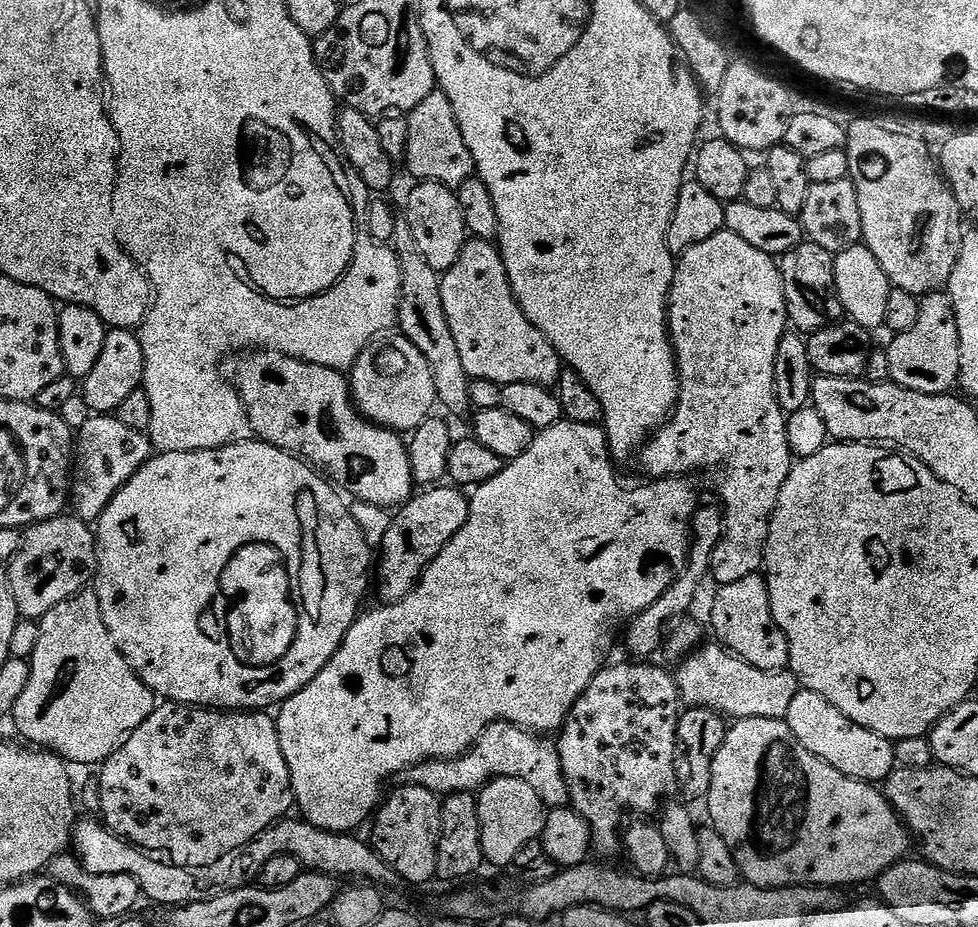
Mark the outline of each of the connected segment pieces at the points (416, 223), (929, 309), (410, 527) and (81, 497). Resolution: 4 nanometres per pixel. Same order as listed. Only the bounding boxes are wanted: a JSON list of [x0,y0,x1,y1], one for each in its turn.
[[403,182,469,274],[886,291,960,396],[374,486,469,604],[70,414,154,522]]

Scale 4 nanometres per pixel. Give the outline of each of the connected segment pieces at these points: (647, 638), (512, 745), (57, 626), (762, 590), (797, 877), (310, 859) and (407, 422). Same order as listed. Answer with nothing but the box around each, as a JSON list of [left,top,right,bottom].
[[626,503,724,658],[396,721,569,809],[11,590,158,766],[712,575,790,672],[706,718,910,888],[71,818,397,908],[350,334,438,434]]

